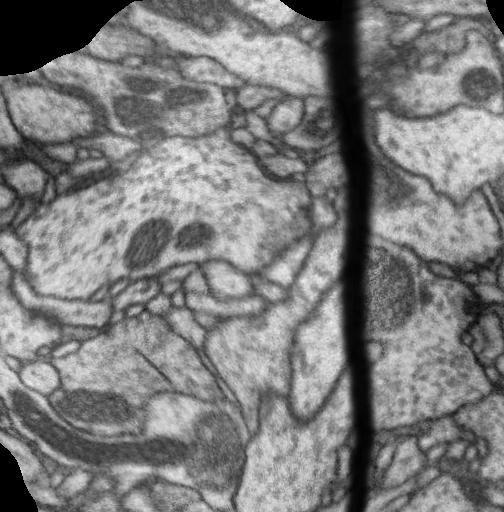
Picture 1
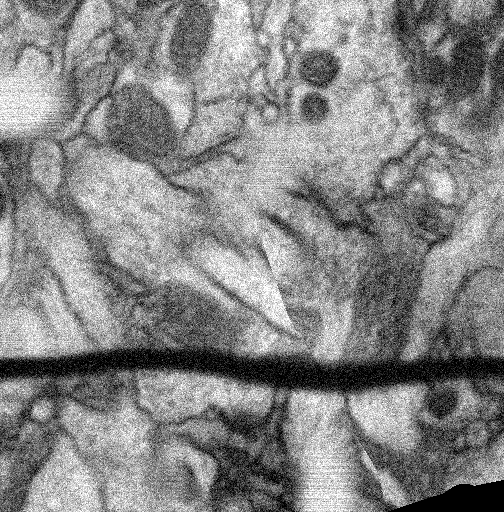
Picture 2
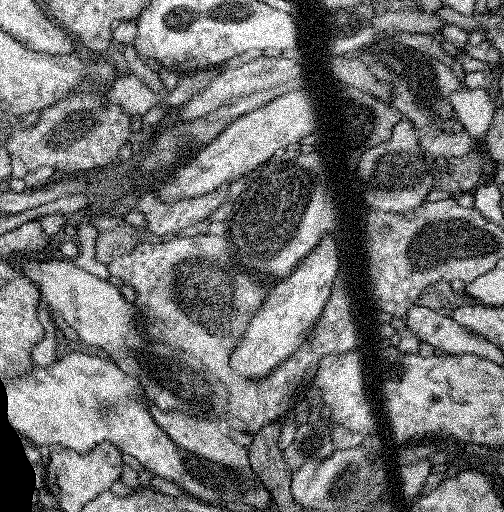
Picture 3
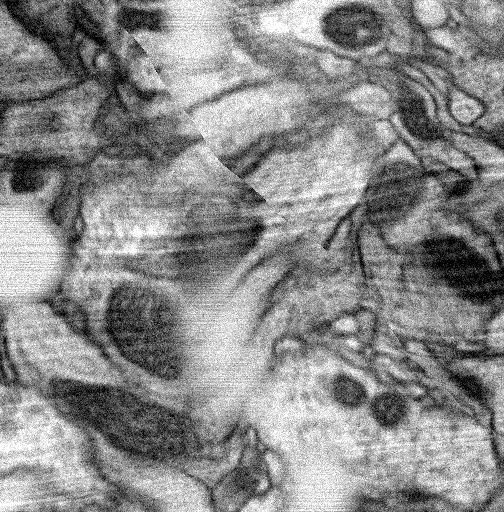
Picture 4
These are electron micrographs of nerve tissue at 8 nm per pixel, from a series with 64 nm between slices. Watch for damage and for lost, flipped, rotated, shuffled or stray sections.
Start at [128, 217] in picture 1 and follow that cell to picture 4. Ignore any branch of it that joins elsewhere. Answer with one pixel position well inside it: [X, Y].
[337, 433]

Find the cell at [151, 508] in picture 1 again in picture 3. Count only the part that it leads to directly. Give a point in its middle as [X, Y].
[447, 145]

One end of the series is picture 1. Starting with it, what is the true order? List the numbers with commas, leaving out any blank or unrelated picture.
1, 2, 4, 3

